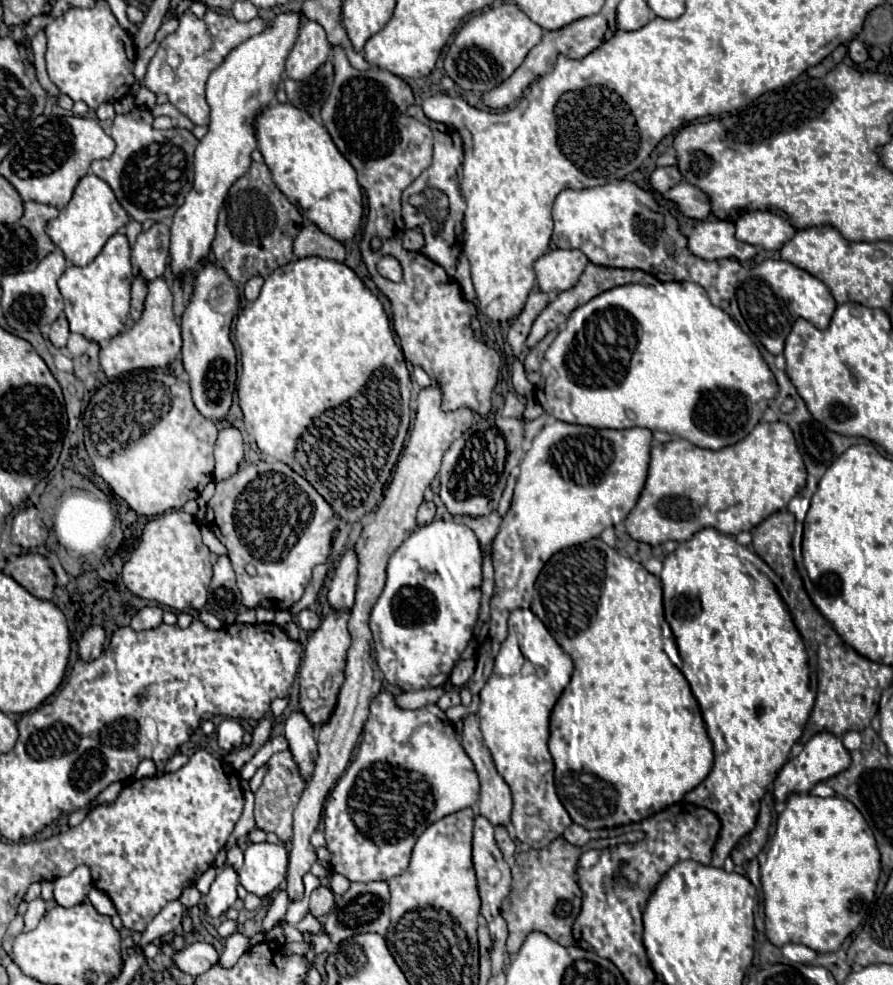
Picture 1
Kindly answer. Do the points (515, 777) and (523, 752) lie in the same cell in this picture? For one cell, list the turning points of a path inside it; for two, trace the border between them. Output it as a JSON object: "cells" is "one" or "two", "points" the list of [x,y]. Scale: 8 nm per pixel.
{"cells":"one","points":[[514,762]]}

